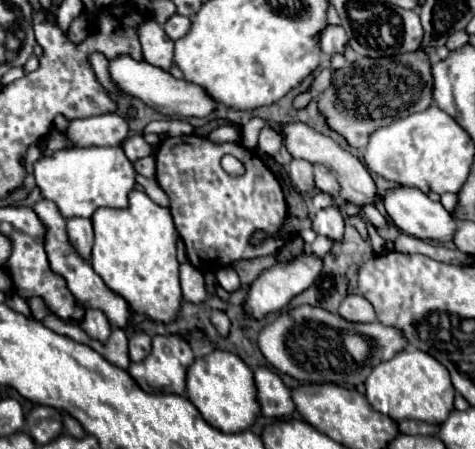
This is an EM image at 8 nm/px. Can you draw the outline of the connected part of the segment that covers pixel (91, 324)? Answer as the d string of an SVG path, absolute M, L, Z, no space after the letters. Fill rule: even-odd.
M86 308L84 310L84 318L78 324L82 326L82 330L90 338L94 338L94 340L98 340L102 344L108 340L110 332L112 332L112 326L110 326L106 314L102 310L96 310L96 308Z

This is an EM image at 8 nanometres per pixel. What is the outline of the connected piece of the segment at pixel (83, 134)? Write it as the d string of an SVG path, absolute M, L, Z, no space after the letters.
M102 114L72 120L68 128L68 138L78 148L120 146L126 140L128 132L130 128L120 114Z

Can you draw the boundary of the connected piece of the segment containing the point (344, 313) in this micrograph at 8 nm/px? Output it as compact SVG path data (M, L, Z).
M350 294L342 306L340 306L340 316L348 322L374 322L376 312L374 306L360 294Z

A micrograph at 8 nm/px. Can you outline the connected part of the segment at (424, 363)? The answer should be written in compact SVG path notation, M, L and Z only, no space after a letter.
M402 350L392 360L374 366L366 378L366 398L374 410L396 422L412 418L442 424L454 410L454 386L448 370L422 350Z

